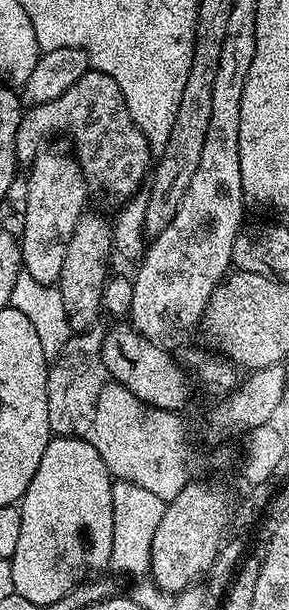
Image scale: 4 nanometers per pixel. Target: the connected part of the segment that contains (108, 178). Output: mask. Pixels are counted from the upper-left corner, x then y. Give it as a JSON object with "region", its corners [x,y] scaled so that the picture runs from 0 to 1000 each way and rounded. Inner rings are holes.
{"region":[[[315,111],[221,157],[194,157],[194,164],[166,164],[166,170],[100,175],[76,189],[69,210],[55,210],[66,267],[114,266],[149,241],[183,234],[173,231],[197,220],[232,220],[256,231],[249,252],[270,261],[301,307],[360,330],[433,334],[495,310],[526,279],[526,241],[457,197],[429,151],[415,151],[415,138],[401,138],[388,125]]]}

